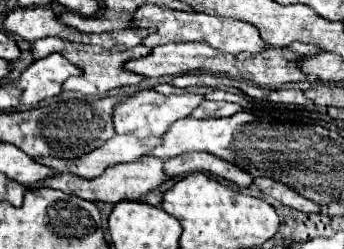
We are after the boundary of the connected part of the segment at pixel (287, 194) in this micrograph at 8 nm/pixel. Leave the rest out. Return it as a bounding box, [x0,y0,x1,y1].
[254,177,318,213]

